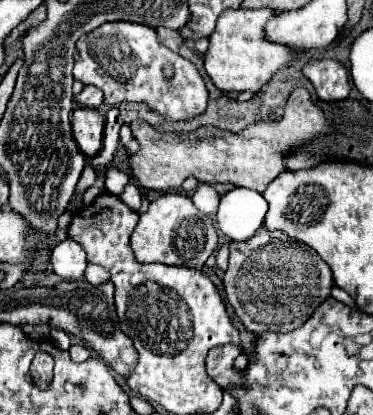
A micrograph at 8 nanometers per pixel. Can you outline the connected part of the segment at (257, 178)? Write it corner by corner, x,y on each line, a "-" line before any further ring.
295,89
287,99
283,119
273,123
255,123
239,133
217,127
199,127
183,135
159,133
147,121
133,121
131,131
141,143
141,149
139,153
129,155
129,161
135,177
145,189
179,189
185,177
193,175
201,183
233,183
263,193
267,183
285,171
283,157
287,157
287,149
295,149
299,141
323,137
327,129
335,129
335,125
331,125
323,111
311,101
307,89

